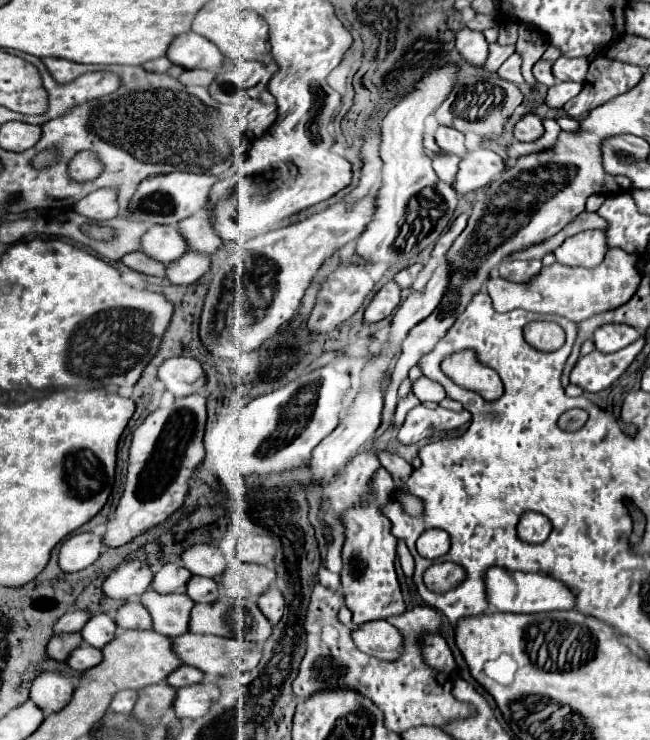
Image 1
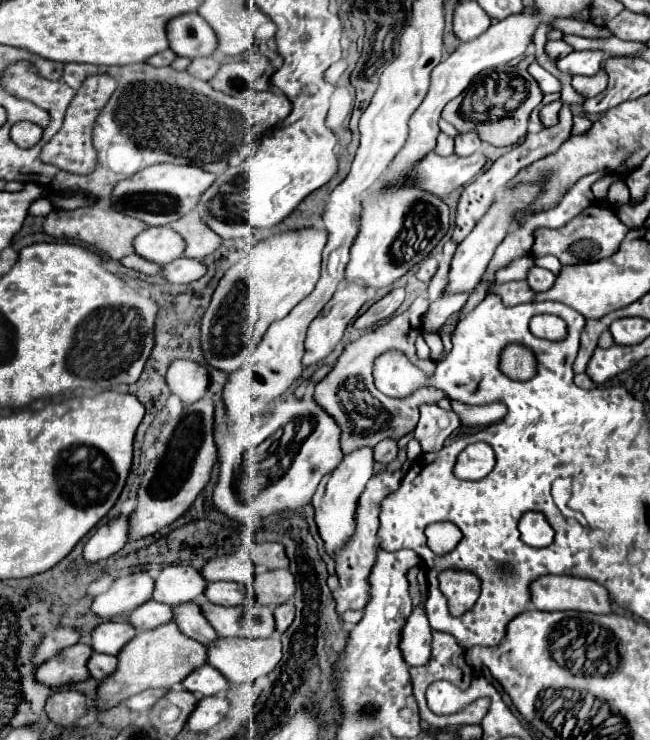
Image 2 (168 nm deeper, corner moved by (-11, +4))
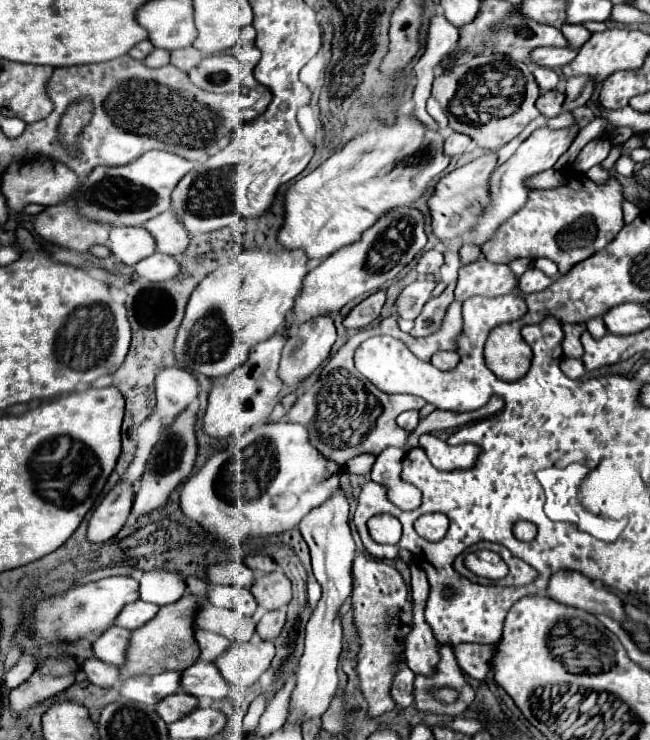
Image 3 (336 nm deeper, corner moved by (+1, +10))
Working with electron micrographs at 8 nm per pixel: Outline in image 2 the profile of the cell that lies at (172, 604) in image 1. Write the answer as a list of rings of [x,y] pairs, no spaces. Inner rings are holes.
[[[188,603],[184,607],[174,607],[174,619],[184,635],[190,639],[196,639],[202,645],[212,645],[218,639],[218,633],[212,629],[212,625],[204,619],[198,603]]]

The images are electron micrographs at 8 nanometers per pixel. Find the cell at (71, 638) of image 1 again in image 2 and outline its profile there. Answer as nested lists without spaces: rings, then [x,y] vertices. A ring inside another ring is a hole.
[[[76,643],[72,647],[66,647],[66,651],[60,651],[60,655],[52,657],[44,667],[40,667],[34,675],[34,679],[48,687],[62,687],[68,683],[86,681],[90,677],[86,663],[92,655],[92,647],[84,643]]]

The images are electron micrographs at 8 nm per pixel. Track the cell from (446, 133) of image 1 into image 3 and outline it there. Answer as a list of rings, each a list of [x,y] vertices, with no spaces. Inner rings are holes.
[[[450,133],[450,137],[444,141],[444,153],[448,157],[460,155],[466,151],[466,147],[470,145],[470,137],[462,135],[462,133]]]

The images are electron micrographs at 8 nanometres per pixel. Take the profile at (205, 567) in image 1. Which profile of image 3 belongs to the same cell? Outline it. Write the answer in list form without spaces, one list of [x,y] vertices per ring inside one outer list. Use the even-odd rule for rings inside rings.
[[[224,561],[224,563],[216,563],[216,565],[208,565],[206,575],[208,575],[208,581],[214,585],[226,583],[226,585],[250,589],[254,583],[252,571],[242,561]]]

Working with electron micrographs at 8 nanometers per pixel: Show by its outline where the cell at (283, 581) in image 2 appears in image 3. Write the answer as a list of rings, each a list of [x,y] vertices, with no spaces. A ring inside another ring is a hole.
[[[282,571],[256,575],[256,581],[250,591],[256,597],[258,607],[262,607],[266,611],[280,609],[282,605],[286,605],[292,599],[290,581]]]

